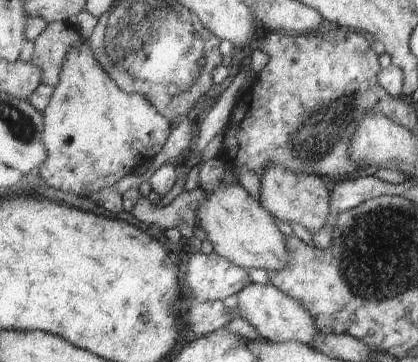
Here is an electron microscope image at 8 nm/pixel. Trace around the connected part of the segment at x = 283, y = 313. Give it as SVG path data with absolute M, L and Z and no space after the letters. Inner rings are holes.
M249 282L236 293L234 304L238 316L247 321L262 338L270 342L286 342L293 340L305 345L312 345L312 341L318 338L318 329L314 326L314 320L305 308L288 295L281 293L271 284L259 285Z

